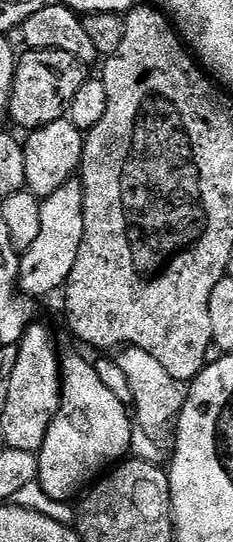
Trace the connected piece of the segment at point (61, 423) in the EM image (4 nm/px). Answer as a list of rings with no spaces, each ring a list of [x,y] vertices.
[[[65,354],[61,358],[60,382],[60,408],[38,452],[38,487],[45,491],[47,498],[66,503],[75,500],[85,488],[97,482],[102,473],[129,454],[134,419],[126,404],[106,389],[106,381],[102,381],[95,366],[82,356]]]

